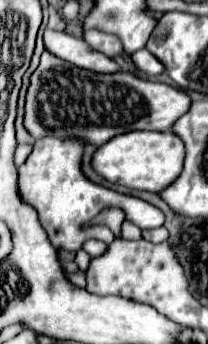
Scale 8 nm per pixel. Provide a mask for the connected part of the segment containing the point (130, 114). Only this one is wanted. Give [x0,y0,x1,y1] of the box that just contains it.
[24,51,190,145]

